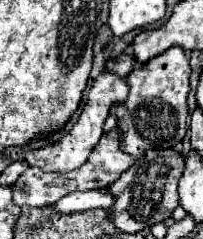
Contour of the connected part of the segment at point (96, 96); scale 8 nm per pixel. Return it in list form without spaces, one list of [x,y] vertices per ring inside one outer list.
[[[102,72],[90,92],[88,92],[88,100],[86,106],[82,108],[82,114],[76,118],[76,122],[72,124],[72,128],[68,132],[64,132],[60,136],[60,140],[36,148],[36,150],[26,150],[24,152],[24,160],[30,164],[30,167],[39,167],[46,172],[61,172],[66,173],[80,167],[88,160],[90,152],[94,150],[94,146],[98,144],[102,132],[104,132],[104,120],[110,112],[110,106],[116,102],[124,102],[128,98],[128,84],[124,78],[120,78],[114,72]]]

